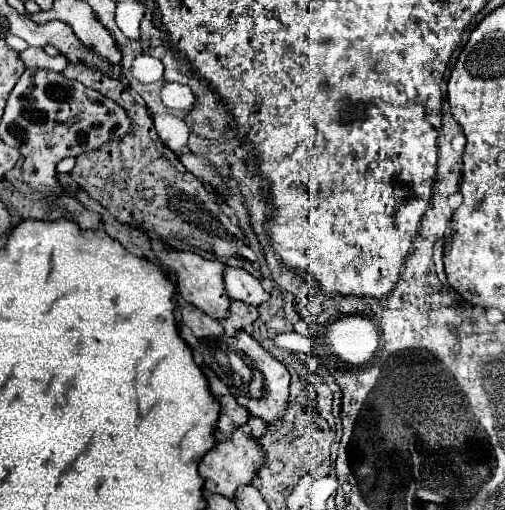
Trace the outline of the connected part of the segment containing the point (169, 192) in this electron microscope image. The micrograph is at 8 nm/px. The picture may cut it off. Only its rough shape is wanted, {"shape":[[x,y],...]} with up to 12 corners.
{"shape":[[70,63],[64,77],[132,119],[124,149],[70,175],[120,223],[240,259],[218,195],[162,145],[132,91]]}

